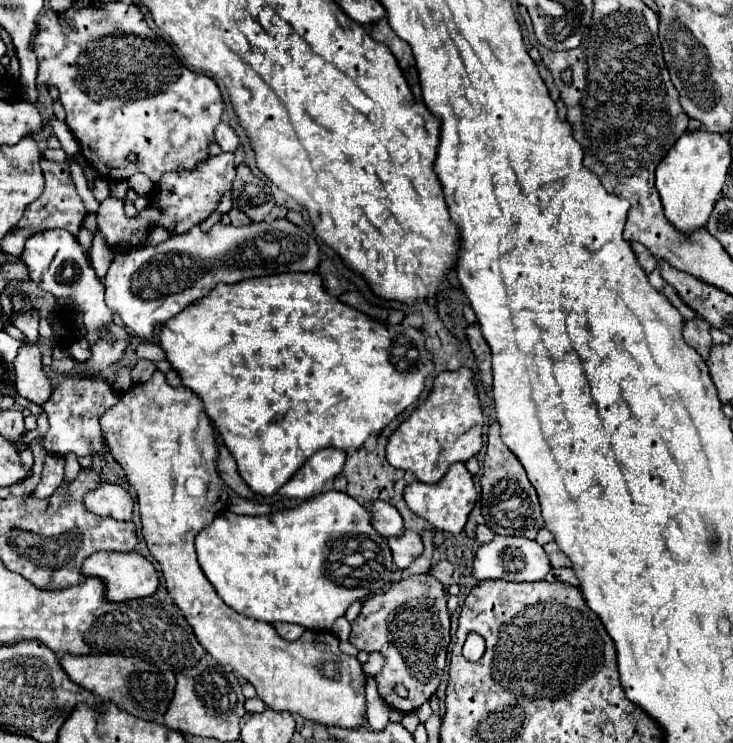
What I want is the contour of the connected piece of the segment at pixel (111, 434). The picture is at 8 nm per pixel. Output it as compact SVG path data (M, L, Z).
M155 371L153 377L145 383L137 383L133 385L129 391L123 393L123 399L119 401L117 407L109 409L103 417L101 417L101 429L103 429L103 437L107 441L107 445L111 447L111 455L113 459L123 467L125 475L127 475L127 481L129 485L135 489L137 493L137 503L139 503L139 513L141 513L141 523L143 523L143 537L147 541L147 547L151 551L151 555L159 561L159 565L163 567L163 577L165 577L165 587L167 587L167 593L173 597L175 605L183 611L183 617L189 621L189 625L193 627L193 633L197 637L197 641L205 647L205 651L217 659L217 663L221 665L229 665L233 667L233 671L237 675L241 675L245 681L249 681L255 689L257 689L257 695L265 701L267 707L273 707L277 711L289 711L289 713L299 713L303 719L311 719L311 721L317 721L317 723L331 723L331 725L341 725L341 727L363 727L367 723L365 719L365 685L363 685L363 673L361 673L361 663L355 659L355 657L349 657L345 653L341 653L339 649L339 639L331 633L331 631L305 631L297 641L285 641L283 637L277 635L277 631L273 629L271 623L265 623L265 621L255 621L247 615L241 615L237 613L235 609L231 609L229 605L225 605L225 601L221 601L221 597L217 595L217 591L213 589L213 585L207 581L205 573L201 571L199 563L197 563L197 555L195 555L195 545L193 545L193 537L195 533L201 531L201 527L209 525L209 521L213 521L213 517L223 511L227 507L227 501L229 501L229 493L227 493L227 487L223 483L223 479L219 477L217 469L215 469L215 457L217 457L217 431L215 427L211 425L209 417L205 415L205 409L203 409L203 403L201 399L191 393L189 389L185 387L169 387L167 381L165 381L165 375Z

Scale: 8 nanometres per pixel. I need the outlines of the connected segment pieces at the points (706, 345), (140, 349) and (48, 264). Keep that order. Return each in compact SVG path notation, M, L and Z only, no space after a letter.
M701 317L697 321L685 321L685 327L683 327L685 341L703 357L703 361L709 359L709 351L713 345L709 329L711 329L711 325Z
M143 341L143 343L139 343L137 349L135 349L135 353L137 353L139 359L147 359L147 361L153 361L153 363L165 359L163 349L161 349L159 345L151 343L151 341Z
M49 229L35 233L27 239L25 251L21 255L21 261L25 263L29 271L29 279L37 283L43 291L49 291L55 297L71 297L73 305L83 309L85 315L85 327L87 327L87 339L93 341L99 337L99 331L107 327L107 323L113 317L113 311L105 303L105 287L95 277L93 267L85 259L83 247L77 243L75 235L71 235L65 229Z

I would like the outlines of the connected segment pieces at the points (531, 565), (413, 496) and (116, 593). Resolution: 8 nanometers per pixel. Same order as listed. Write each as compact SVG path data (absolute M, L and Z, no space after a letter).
M495 535L493 541L479 547L475 553L473 575L477 581L485 579L505 579L505 581L543 581L551 571L551 563L543 547L525 537L501 537Z
M455 463L453 467L449 467L445 477L435 485L413 481L411 485L405 487L405 501L407 501L409 509L415 515L429 521L435 529L447 531L451 535L459 535L463 531L467 517L473 511L475 499L477 499L477 491L475 491L475 485L473 485L473 477L463 463Z
M131 551L131 553L93 553L81 565L81 575L83 577L99 577L101 583L105 585L103 597L105 597L105 601L111 601L111 603L149 597L157 591L157 585L159 585L155 567L135 551Z

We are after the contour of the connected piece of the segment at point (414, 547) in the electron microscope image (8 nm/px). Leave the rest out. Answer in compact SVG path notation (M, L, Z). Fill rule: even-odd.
M405 531L399 537L389 537L387 543L393 553L393 563L397 565L397 569L407 569L423 553L421 535L415 531Z

